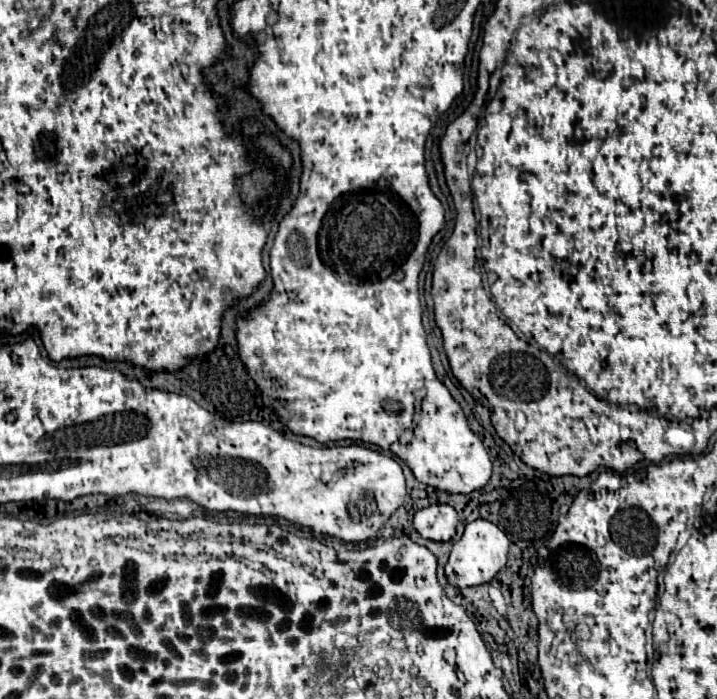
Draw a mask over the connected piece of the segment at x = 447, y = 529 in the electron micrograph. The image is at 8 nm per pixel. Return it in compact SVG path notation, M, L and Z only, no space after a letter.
M447 504L427 506L415 514L413 526L423 538L429 538L433 542L447 542L455 536L457 512Z

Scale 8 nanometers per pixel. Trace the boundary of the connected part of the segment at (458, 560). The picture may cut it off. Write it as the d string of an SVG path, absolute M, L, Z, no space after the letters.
M487 520L469 522L465 526L463 538L453 544L453 550L449 554L449 562L445 564L447 582L457 588L487 584L507 564L507 552L509 552L509 540L503 530L499 530L495 524L491 524Z

